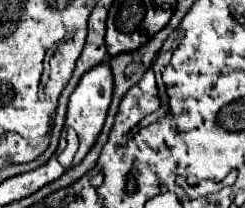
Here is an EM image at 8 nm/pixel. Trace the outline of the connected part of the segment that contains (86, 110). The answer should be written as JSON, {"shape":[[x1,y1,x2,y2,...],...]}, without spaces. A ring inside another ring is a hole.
{"shape":[[106,61,94,65,94,69,86,71,78,83,78,87,74,89,74,93,70,95,70,103,68,103,68,115,66,115,66,125,64,129,74,129,78,133,80,139,80,149,74,157,74,165,80,163,84,159,84,155,88,153,88,149,94,145,98,133,102,131,110,101,112,101,112,89,114,89,114,75,112,69]]}

